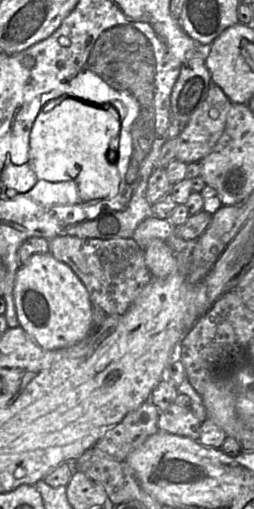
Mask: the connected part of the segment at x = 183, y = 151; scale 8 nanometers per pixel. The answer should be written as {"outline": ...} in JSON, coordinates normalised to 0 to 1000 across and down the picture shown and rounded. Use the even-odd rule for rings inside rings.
{"outline":[[[831,165],[795,208],[701,267],[693,314],[780,320],[815,306],[870,269],[913,200],[850,165]]]}

